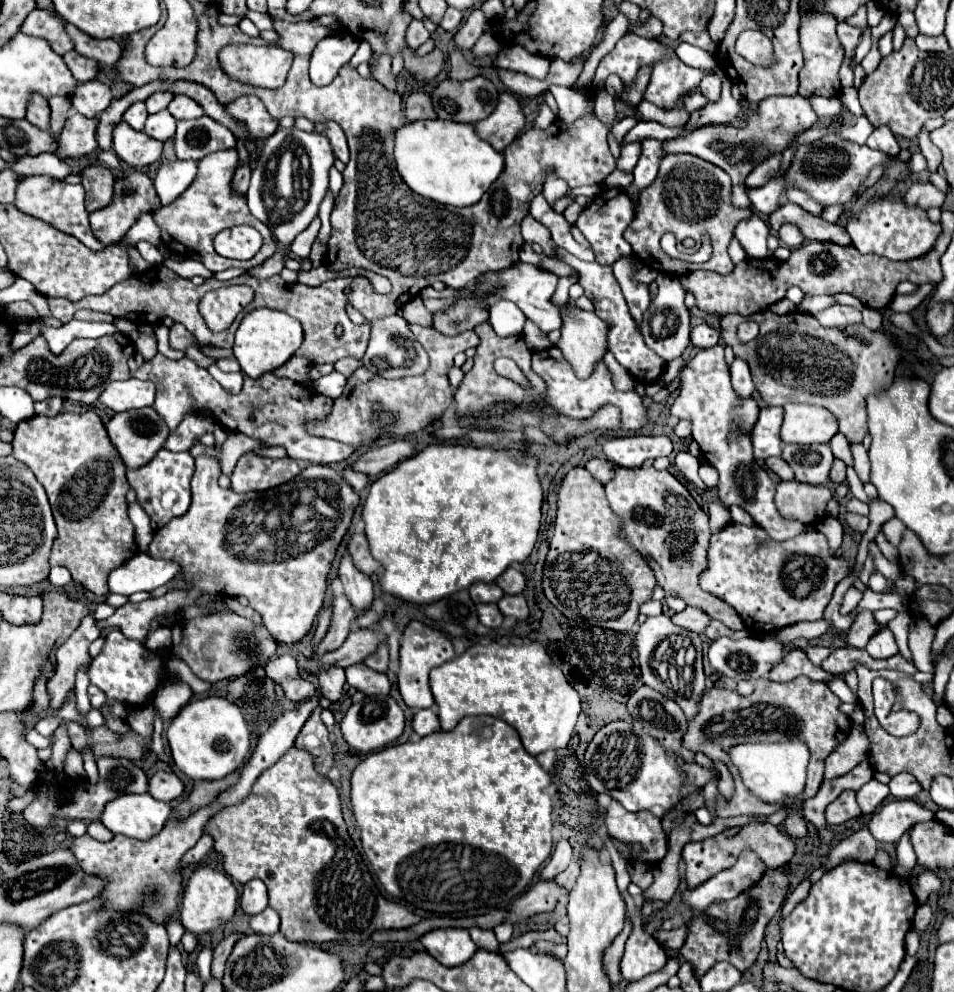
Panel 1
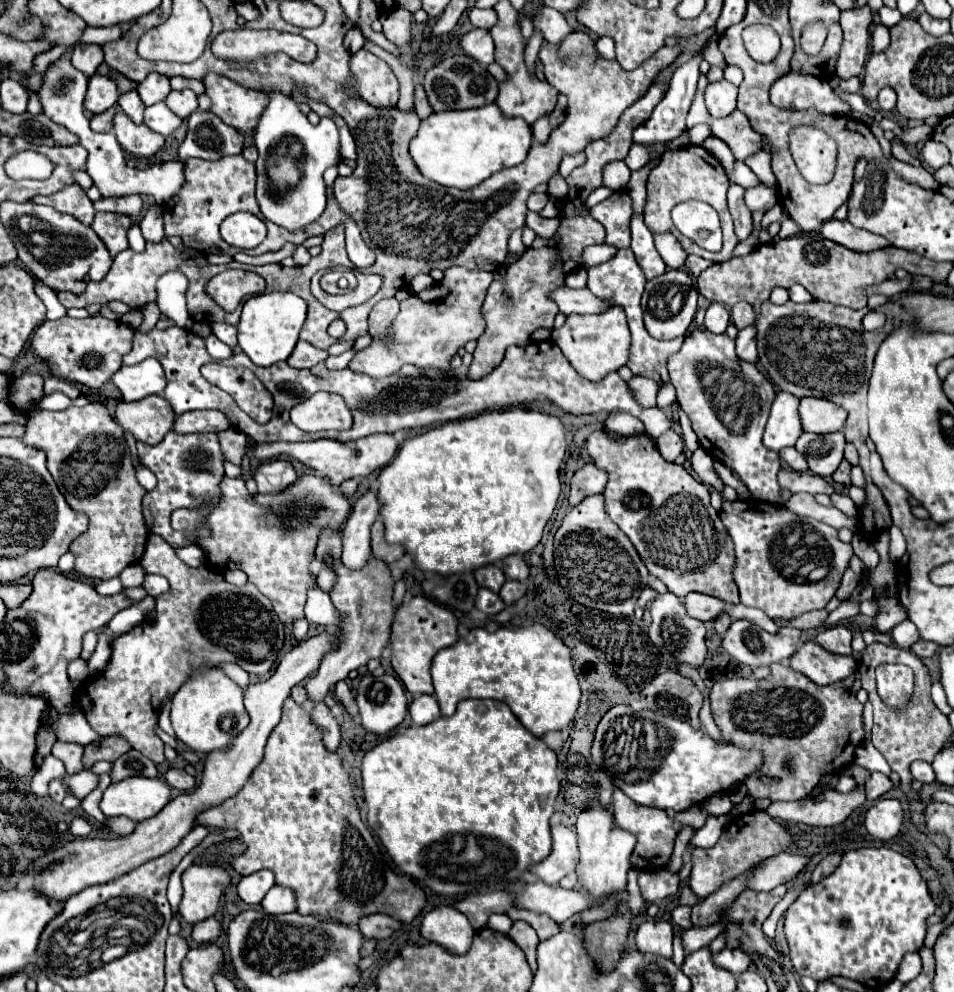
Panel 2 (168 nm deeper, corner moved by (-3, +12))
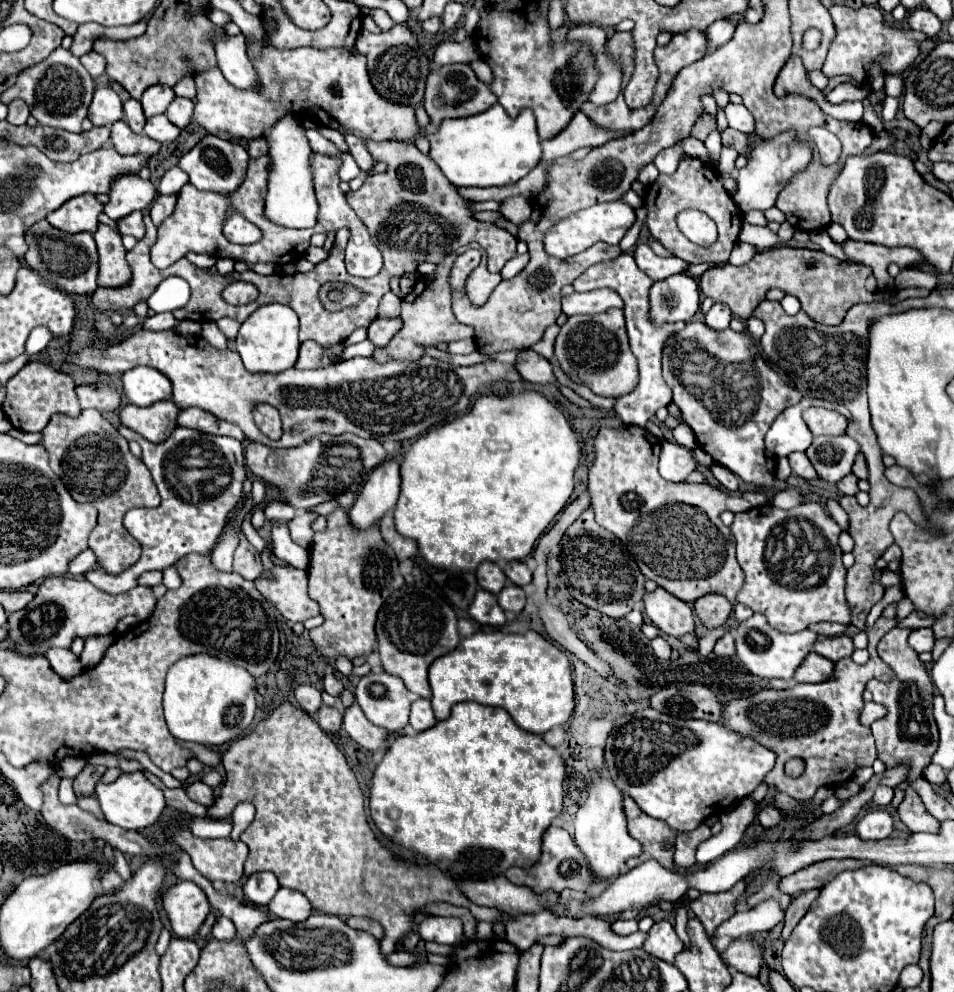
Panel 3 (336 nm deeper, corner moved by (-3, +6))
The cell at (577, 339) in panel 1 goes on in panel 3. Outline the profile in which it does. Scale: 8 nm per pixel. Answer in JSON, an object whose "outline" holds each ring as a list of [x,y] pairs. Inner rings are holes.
{"outline":[[[618,308],[596,316],[570,316],[566,324],[560,326],[554,344],[554,354],[568,378],[578,384],[586,384],[598,396],[620,398],[626,396],[626,392],[632,392],[632,388],[636,388],[638,384],[638,366],[628,346],[624,312]]]}

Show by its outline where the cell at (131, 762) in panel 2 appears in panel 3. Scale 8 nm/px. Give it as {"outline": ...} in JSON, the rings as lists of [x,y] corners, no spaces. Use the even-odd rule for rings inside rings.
{"outline":[[[146,772],[146,778],[150,782],[154,782],[162,790],[167,806],[174,808],[180,814],[184,814],[184,816],[206,816],[206,808],[196,804],[196,802],[192,802],[183,787],[176,789],[167,788],[156,776],[152,776],[150,772]]]}

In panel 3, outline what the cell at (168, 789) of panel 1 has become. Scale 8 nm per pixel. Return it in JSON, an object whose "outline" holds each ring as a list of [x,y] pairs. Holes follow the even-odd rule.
{"outline":[[[194,782],[194,784],[190,784],[190,786],[186,788],[186,794],[188,794],[190,800],[194,800],[194,802],[206,806],[206,808],[210,808],[210,806],[214,804],[214,790],[212,790],[210,786],[206,786],[204,782]]]}

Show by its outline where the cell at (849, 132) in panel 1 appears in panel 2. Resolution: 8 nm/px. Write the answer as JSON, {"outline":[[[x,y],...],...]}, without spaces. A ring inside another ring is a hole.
{"outline":[[[760,150],[756,156],[748,158],[746,164],[750,166],[750,170],[752,170],[764,184],[768,184],[768,188],[776,190],[776,176],[772,174],[772,152],[770,152],[770,150]]]}

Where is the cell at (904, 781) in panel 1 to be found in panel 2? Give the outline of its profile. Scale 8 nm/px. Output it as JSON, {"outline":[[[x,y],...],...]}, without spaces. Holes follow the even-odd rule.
{"outline":[[[920,760],[912,762],[910,772],[912,772],[914,780],[918,780],[918,782],[922,782],[922,784],[934,782],[934,770],[932,770],[932,766],[930,766],[928,762],[920,762]]]}

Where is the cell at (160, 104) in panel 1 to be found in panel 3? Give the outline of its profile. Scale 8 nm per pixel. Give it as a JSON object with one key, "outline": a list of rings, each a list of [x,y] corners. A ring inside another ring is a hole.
{"outline":[[[156,84],[156,86],[150,86],[144,94],[142,94],[142,108],[144,108],[144,114],[146,118],[152,118],[156,114],[164,114],[168,104],[176,98],[174,90],[170,86],[162,86],[162,84]]]}

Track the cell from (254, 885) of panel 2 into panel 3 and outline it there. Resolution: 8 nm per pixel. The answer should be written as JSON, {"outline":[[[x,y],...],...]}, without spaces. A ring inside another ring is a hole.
{"outline":[[[256,872],[244,884],[244,894],[252,904],[266,906],[274,898],[278,888],[280,884],[272,872]]]}

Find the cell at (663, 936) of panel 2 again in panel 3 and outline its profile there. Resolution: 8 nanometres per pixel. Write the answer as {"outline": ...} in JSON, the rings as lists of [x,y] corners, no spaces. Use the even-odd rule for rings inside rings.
{"outline":[[[666,920],[662,922],[656,922],[650,932],[648,932],[648,940],[644,944],[644,950],[660,960],[666,960],[666,962],[672,962],[674,956],[678,952],[684,950],[684,944],[682,940],[676,936],[674,932],[674,926]]]}

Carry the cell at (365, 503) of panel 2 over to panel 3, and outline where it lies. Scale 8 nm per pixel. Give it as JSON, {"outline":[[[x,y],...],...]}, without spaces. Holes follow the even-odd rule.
{"outline":[[[396,456],[370,472],[356,504],[350,508],[350,520],[358,530],[372,526],[396,506],[400,496],[400,460],[402,456]]]}

